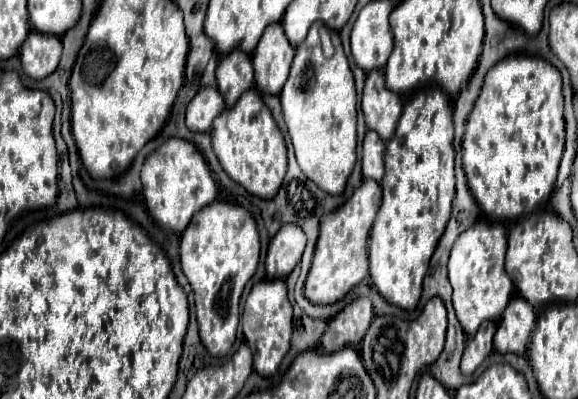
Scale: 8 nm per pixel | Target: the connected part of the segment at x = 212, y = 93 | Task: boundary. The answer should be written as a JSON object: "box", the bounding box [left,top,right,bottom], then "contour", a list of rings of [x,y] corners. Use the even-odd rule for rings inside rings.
{"box":[186,87,226,133],"contour":[[[200,87],[186,109],[188,129],[208,133],[212,129],[214,117],[218,117],[224,111],[224,107],[226,103],[222,101],[222,95],[216,87]]]}

